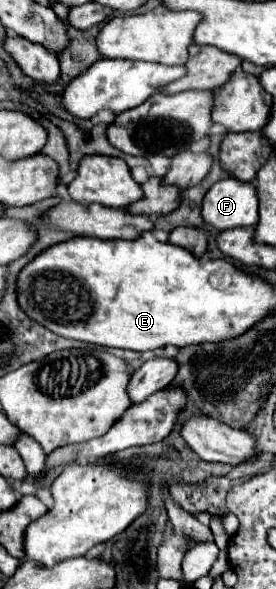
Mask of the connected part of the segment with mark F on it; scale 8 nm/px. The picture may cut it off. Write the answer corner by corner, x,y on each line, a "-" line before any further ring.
237,178
219,180
205,194
201,214
217,230
255,226
259,222
257,188

